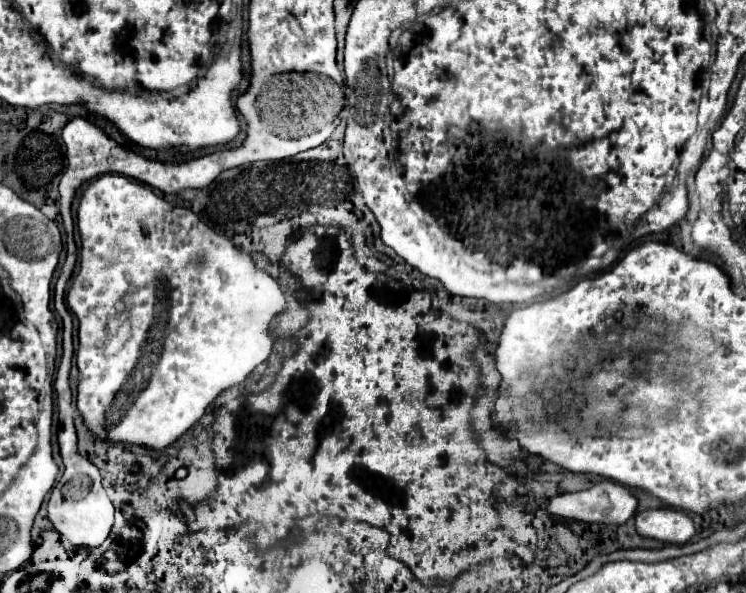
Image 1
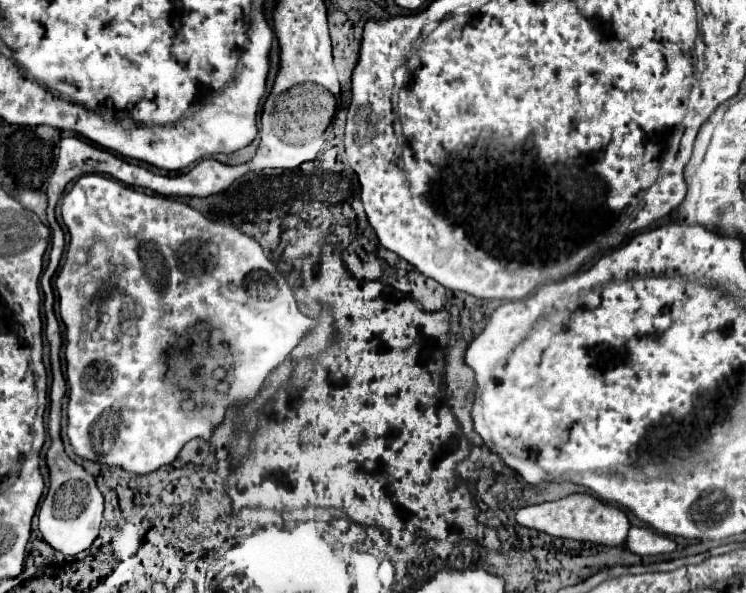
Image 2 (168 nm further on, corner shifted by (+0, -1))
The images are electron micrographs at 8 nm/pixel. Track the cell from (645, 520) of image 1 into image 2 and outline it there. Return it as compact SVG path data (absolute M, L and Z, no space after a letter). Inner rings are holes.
M633 526L625 544L635 554L663 554L677 548L677 542L671 536L657 534L655 530L645 526Z

